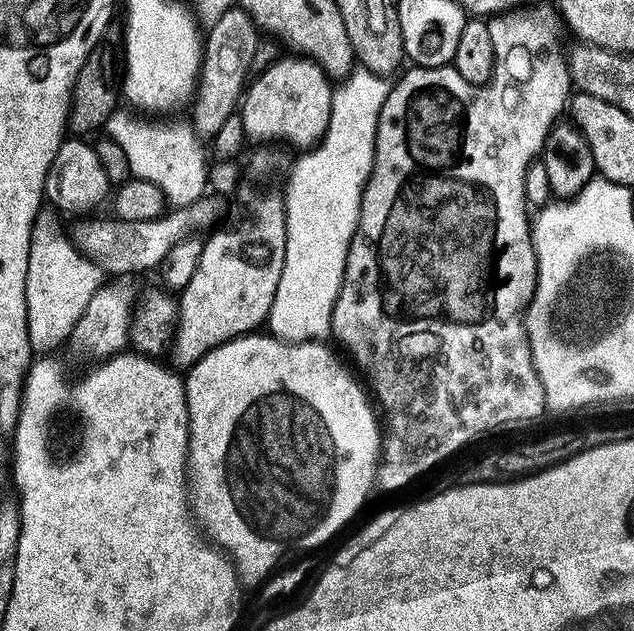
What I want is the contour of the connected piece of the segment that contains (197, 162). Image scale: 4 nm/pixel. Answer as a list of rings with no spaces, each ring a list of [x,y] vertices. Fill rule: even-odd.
[[[122,109],[110,117],[104,133],[127,159],[133,178],[152,181],[158,184],[169,197],[171,206],[183,209],[190,204],[196,194],[207,187],[209,177],[206,171],[206,153],[198,142],[191,124],[158,124],[144,121]]]

